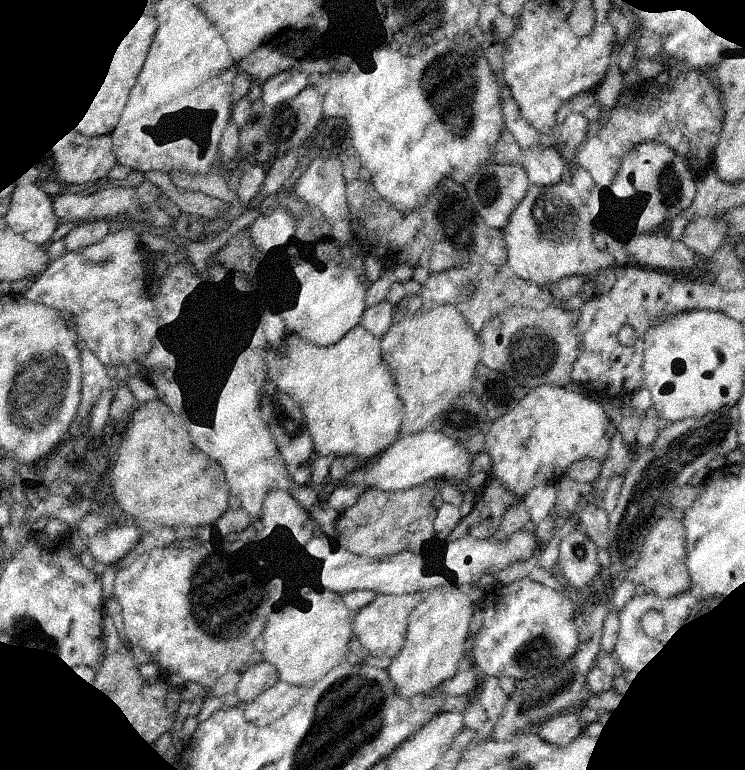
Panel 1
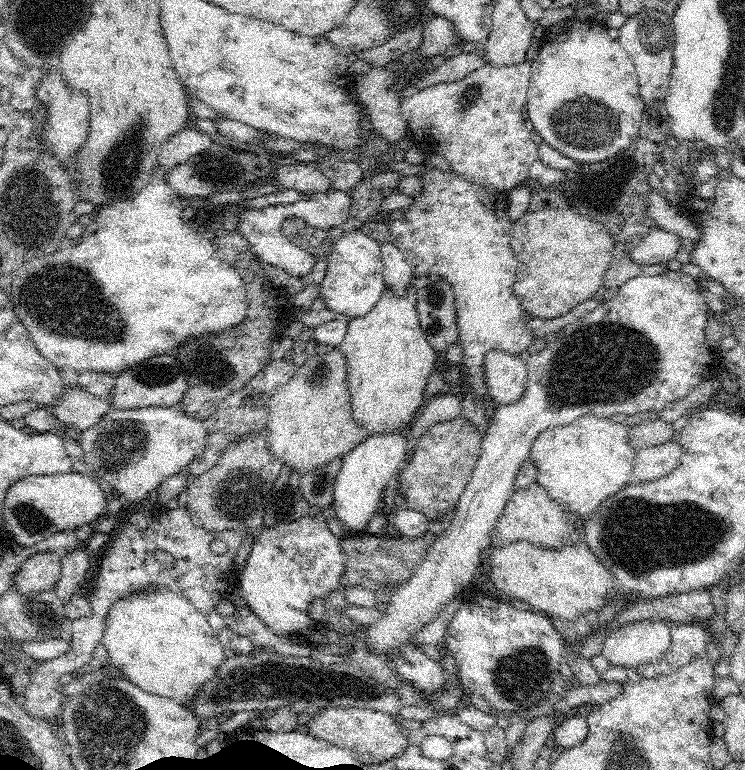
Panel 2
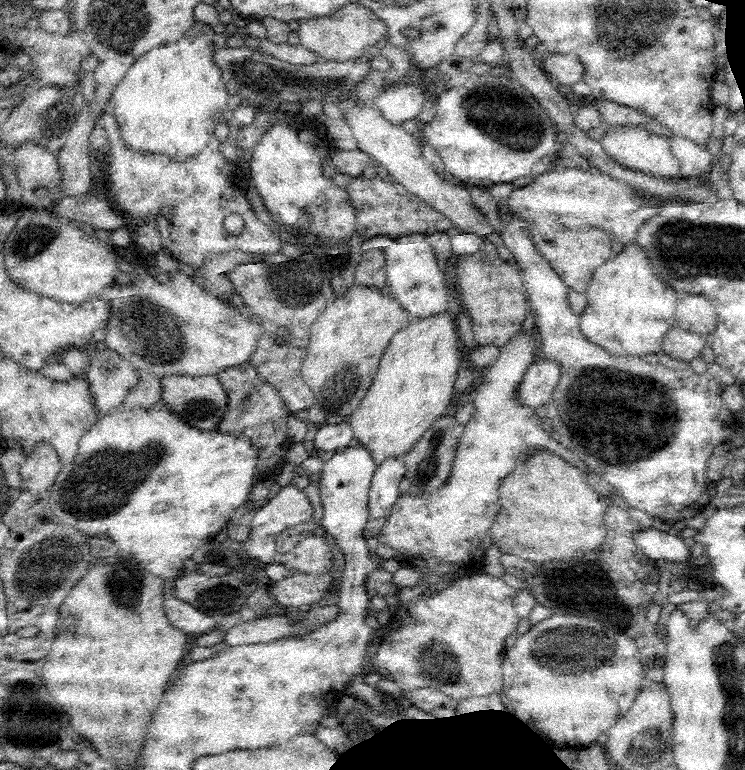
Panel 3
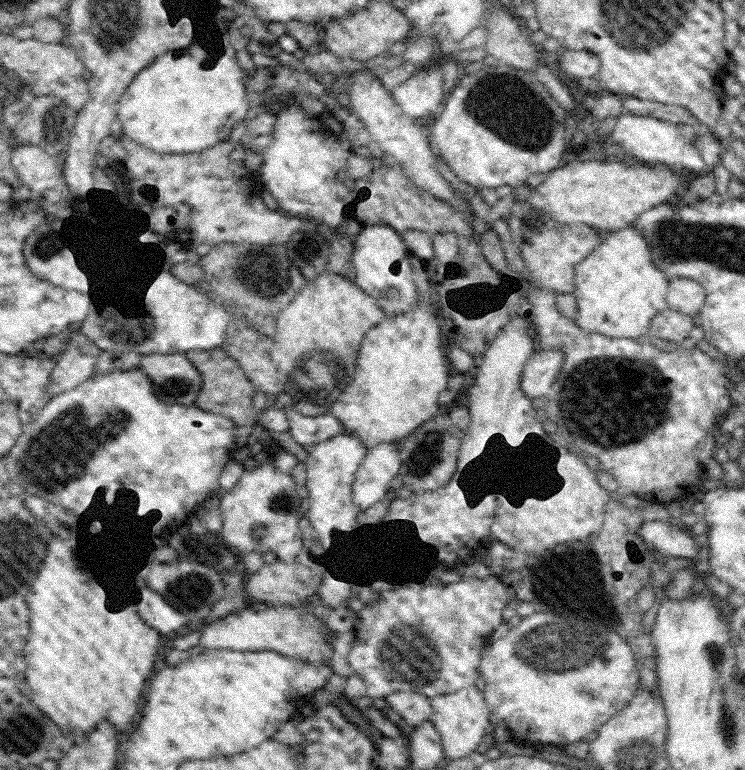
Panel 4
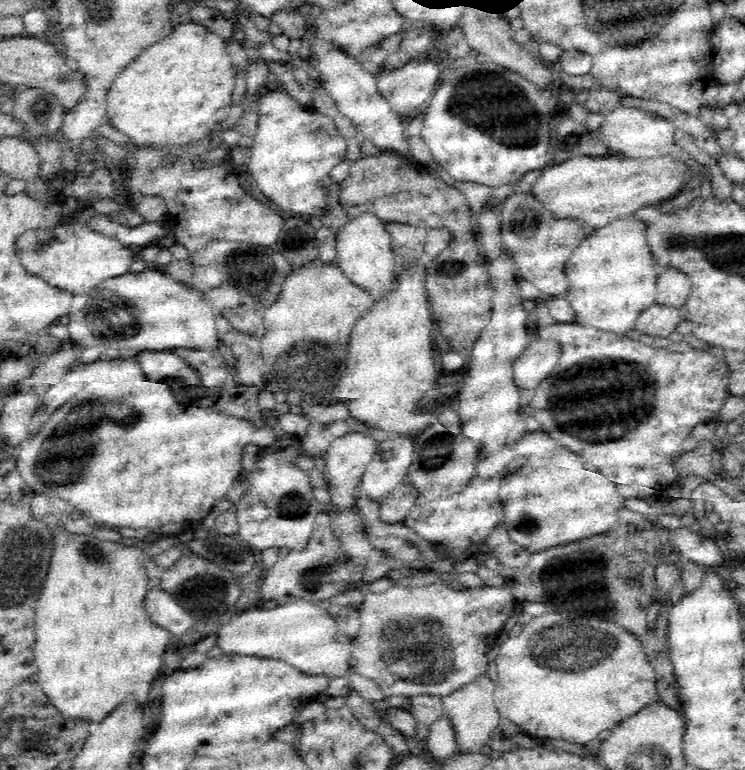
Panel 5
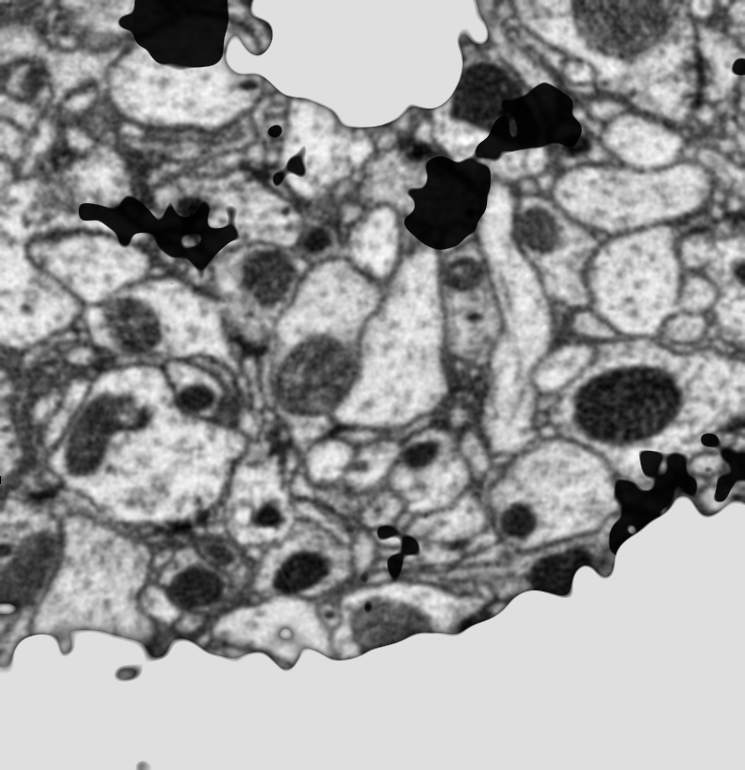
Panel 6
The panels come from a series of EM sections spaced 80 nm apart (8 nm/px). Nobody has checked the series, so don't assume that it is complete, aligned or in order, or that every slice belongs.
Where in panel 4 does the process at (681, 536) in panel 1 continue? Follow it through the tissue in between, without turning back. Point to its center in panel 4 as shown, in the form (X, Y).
(371, 32)

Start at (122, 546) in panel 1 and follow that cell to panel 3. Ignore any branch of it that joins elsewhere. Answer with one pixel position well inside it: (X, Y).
(665, 548)

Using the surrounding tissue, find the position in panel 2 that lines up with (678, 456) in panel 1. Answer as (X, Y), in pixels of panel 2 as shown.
(249, 685)

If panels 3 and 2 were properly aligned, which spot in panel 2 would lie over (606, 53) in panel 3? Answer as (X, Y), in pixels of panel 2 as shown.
(608, 748)

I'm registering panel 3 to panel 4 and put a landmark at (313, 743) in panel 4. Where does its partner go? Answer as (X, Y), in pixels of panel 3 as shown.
(343, 736)

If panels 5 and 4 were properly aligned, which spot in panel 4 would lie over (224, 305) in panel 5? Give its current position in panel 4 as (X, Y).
(236, 307)

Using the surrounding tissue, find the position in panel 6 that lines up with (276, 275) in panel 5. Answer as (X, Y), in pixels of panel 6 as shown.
(295, 280)

